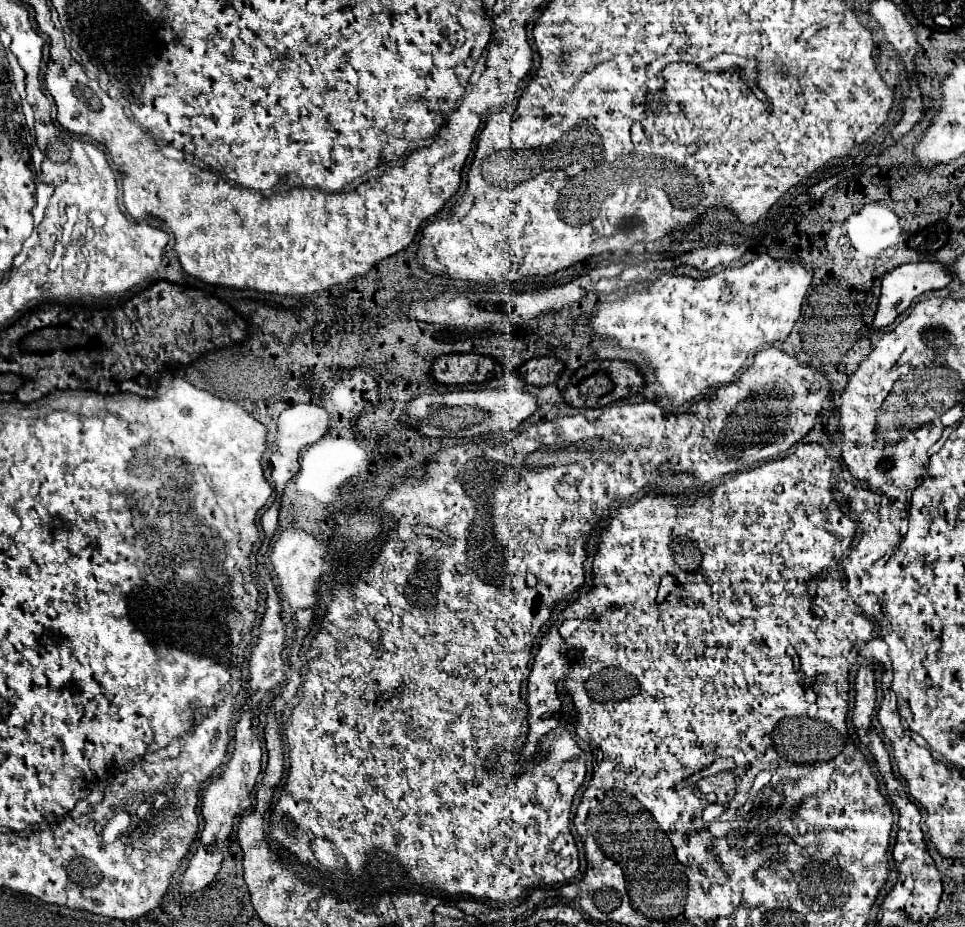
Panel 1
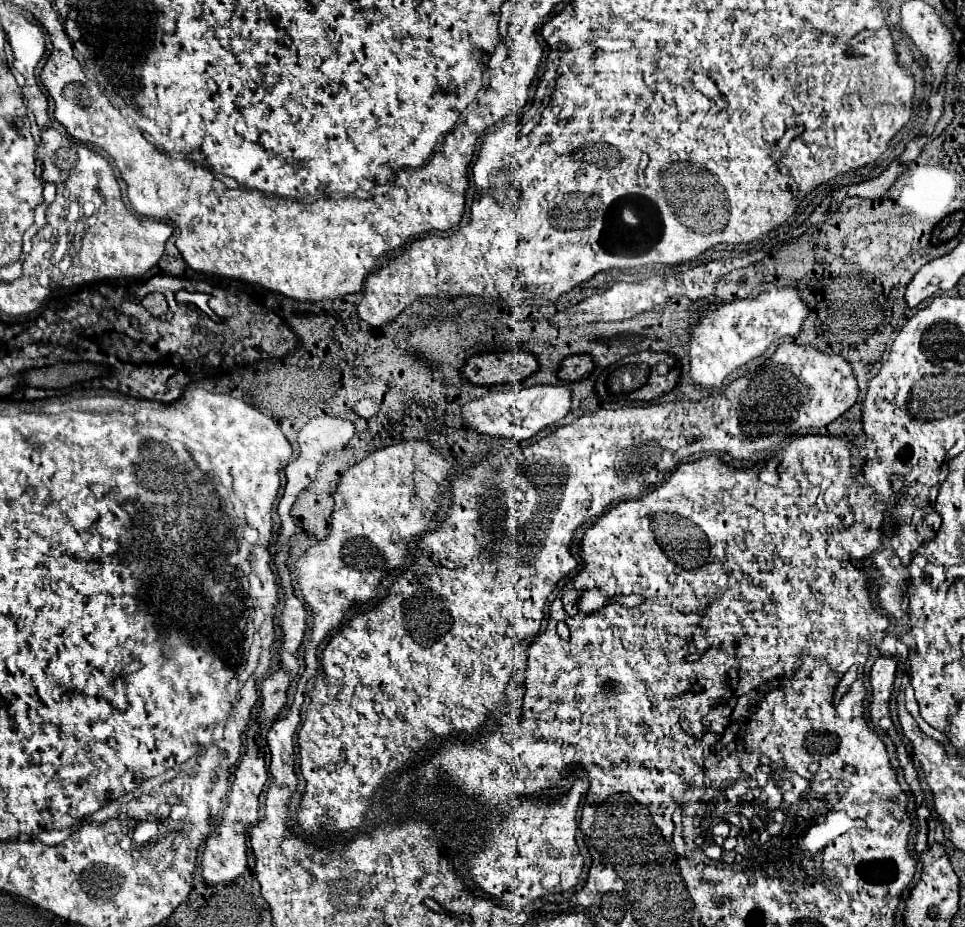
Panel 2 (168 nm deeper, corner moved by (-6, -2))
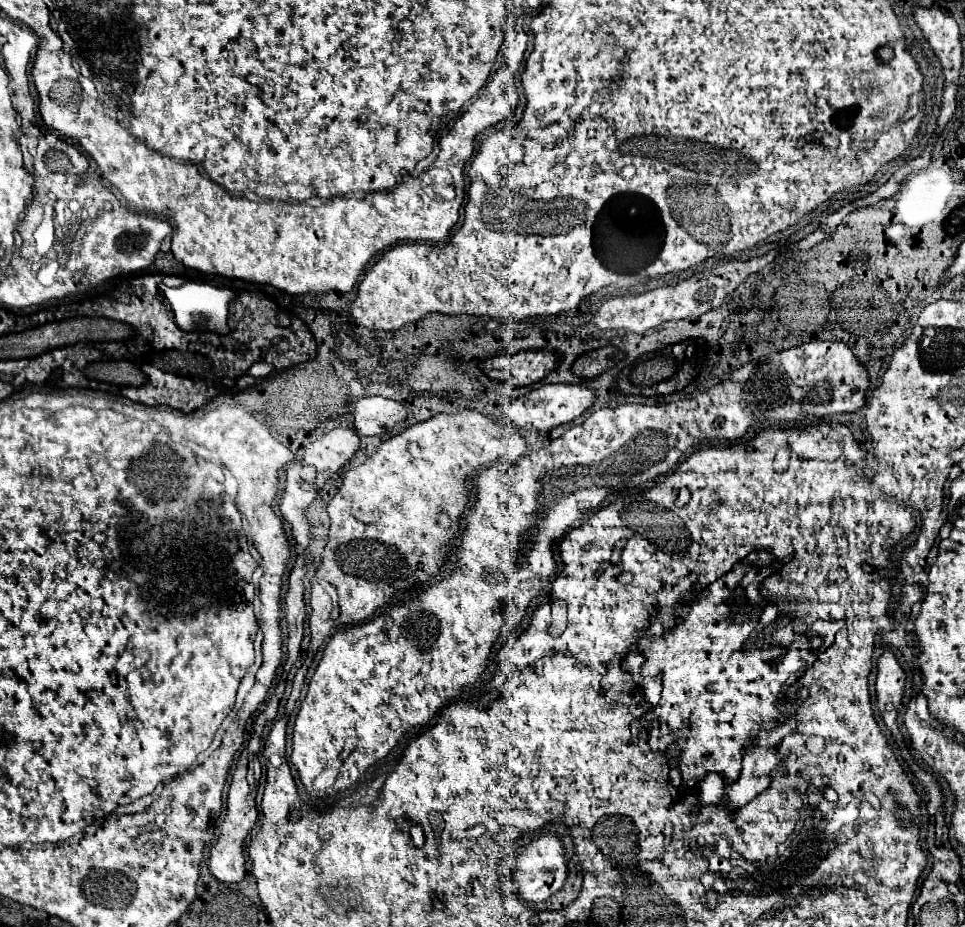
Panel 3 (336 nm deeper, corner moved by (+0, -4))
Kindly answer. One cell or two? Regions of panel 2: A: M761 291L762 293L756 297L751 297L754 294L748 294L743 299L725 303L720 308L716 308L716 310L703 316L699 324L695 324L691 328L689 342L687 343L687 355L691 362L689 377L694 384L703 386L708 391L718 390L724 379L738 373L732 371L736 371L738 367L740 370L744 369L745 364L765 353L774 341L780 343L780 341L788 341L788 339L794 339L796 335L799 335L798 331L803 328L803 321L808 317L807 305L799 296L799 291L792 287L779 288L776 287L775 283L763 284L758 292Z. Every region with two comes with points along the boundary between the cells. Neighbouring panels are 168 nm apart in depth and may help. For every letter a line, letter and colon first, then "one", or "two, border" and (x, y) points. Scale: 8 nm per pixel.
A: one

